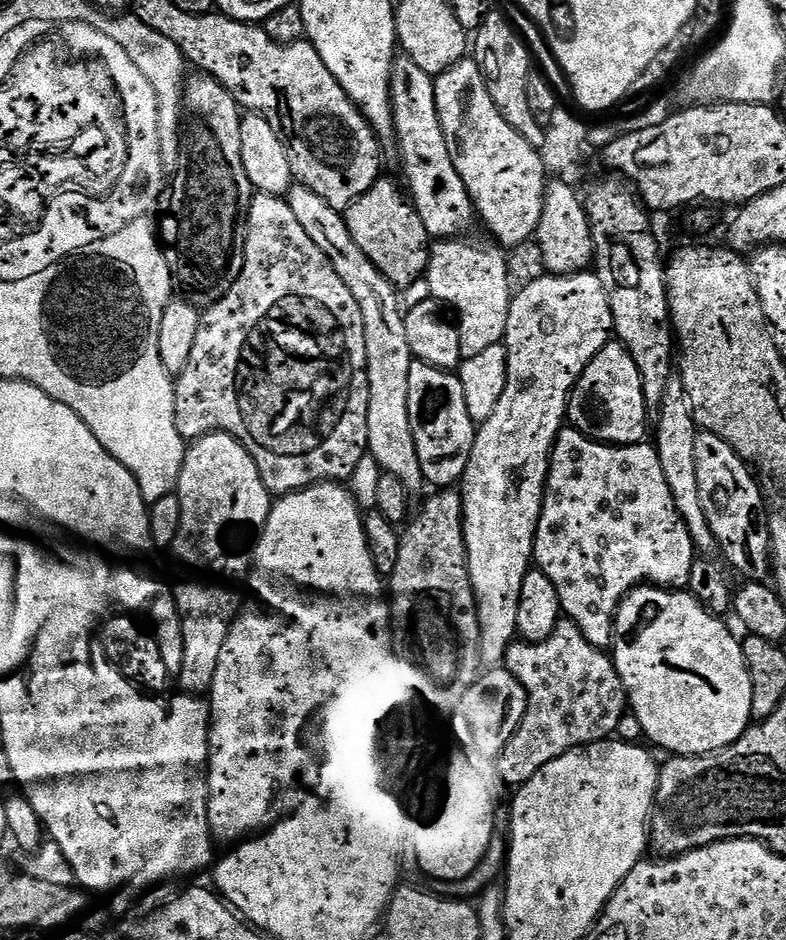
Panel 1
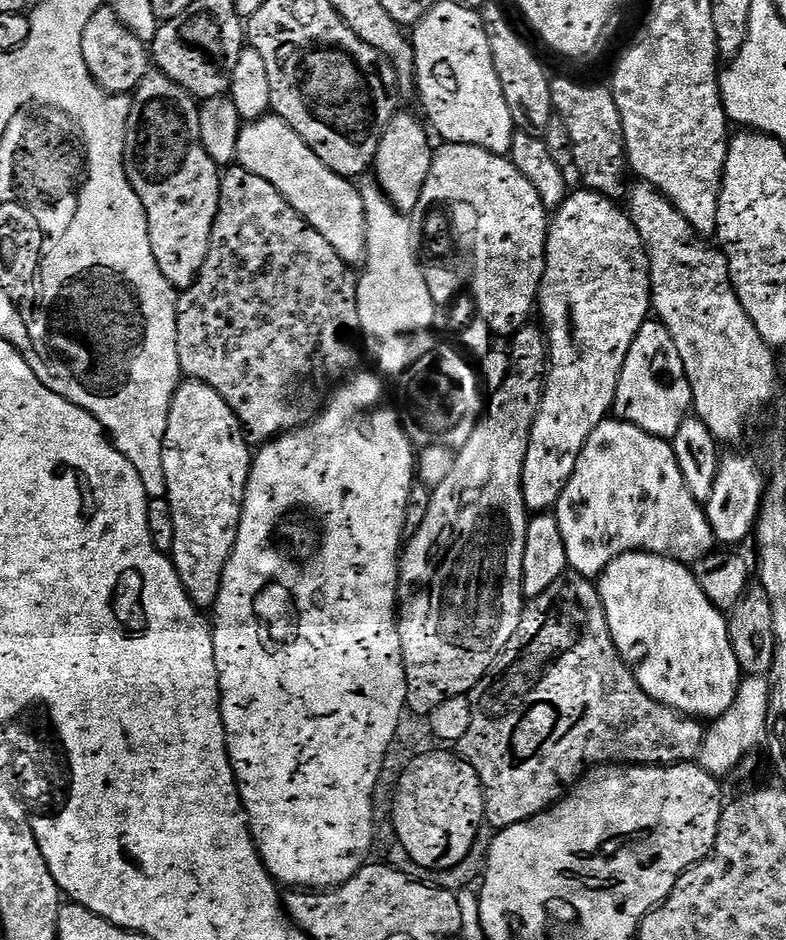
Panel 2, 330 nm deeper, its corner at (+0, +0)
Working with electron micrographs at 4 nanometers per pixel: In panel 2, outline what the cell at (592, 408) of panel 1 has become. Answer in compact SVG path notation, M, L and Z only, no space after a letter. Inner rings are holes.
M649 318L638 330L626 354L622 374L618 378L618 390L612 403L611 415L617 420L624 420L628 424L646 430L646 434L657 436L659 440L671 442L678 434L678 426L682 426L682 422L688 419L692 411L692 387L686 378L686 366L682 366L682 354L678 354L678 346L674 346L670 330L666 330L660 319Z

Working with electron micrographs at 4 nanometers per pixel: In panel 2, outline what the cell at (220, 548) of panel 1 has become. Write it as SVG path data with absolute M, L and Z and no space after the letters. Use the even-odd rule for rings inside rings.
M197 380L181 383L168 411L162 454L168 487L166 499L174 518L174 546L170 559L176 566L176 572L180 575L180 581L184 583L188 596L204 610L211 609L215 605L220 593L224 567L234 550L244 509L248 475L252 472L254 459L253 449L248 449L247 443L249 444L249 441L240 426L240 419L213 388L199 384Z

